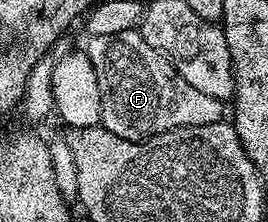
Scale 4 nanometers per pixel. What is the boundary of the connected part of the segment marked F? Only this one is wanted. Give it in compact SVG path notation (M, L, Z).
M138 31L121 35L97 35L86 42L87 58L97 71L97 87L101 87L100 122L121 139L146 141L170 129L186 125L212 125L224 120L224 102L204 95L181 79L175 66L158 53Z

